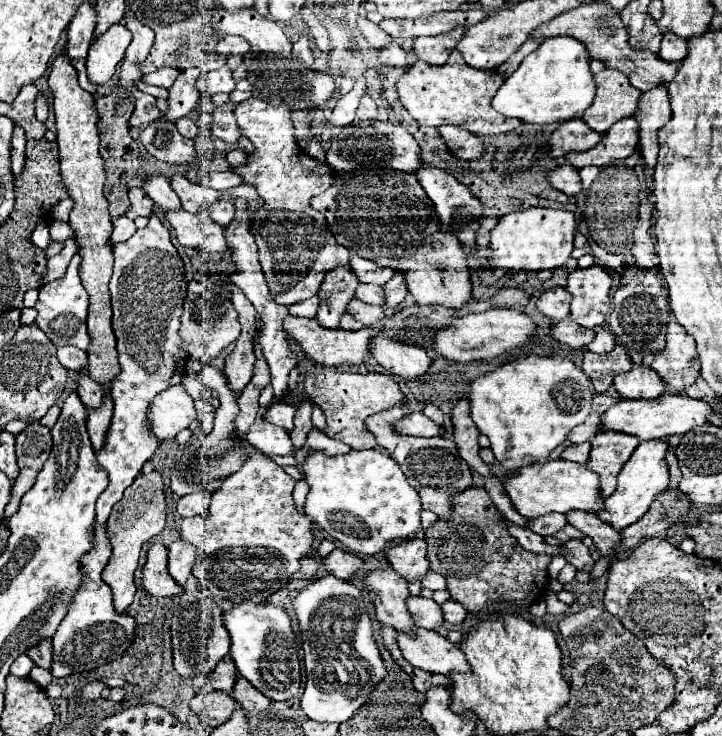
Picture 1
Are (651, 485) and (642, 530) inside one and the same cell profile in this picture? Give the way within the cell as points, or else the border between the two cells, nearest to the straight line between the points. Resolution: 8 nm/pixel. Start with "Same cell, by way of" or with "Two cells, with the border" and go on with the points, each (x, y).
Two cells, with the border (620, 532), (622, 529), (625, 529), (626, 527), (629, 527), (630, 525), (637, 523), (649, 511)

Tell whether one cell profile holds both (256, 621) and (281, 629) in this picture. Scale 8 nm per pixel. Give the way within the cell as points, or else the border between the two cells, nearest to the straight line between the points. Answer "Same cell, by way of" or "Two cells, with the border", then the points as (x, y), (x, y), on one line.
Same cell, by way of (269, 623)

